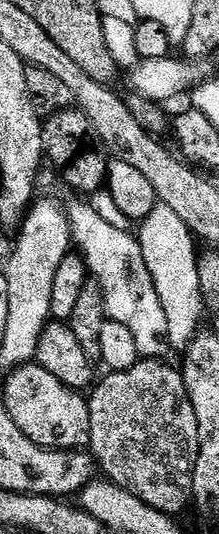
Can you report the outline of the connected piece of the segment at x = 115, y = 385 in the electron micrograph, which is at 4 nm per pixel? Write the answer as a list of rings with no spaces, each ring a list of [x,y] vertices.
[[[141,358],[130,370],[121,372],[108,372],[104,377],[91,389],[87,397],[88,409],[90,410],[90,451],[98,465],[99,471],[103,473],[112,483],[117,484],[120,488],[125,488],[127,492],[132,492],[139,496],[142,502],[146,502],[154,510],[177,514],[189,503],[193,503],[194,497],[192,487],[194,486],[194,470],[198,462],[200,453],[200,435],[198,434],[198,414],[194,414],[194,402],[190,402],[190,394],[186,390],[183,371],[179,367],[171,368],[168,362],[164,360],[146,360]]]

